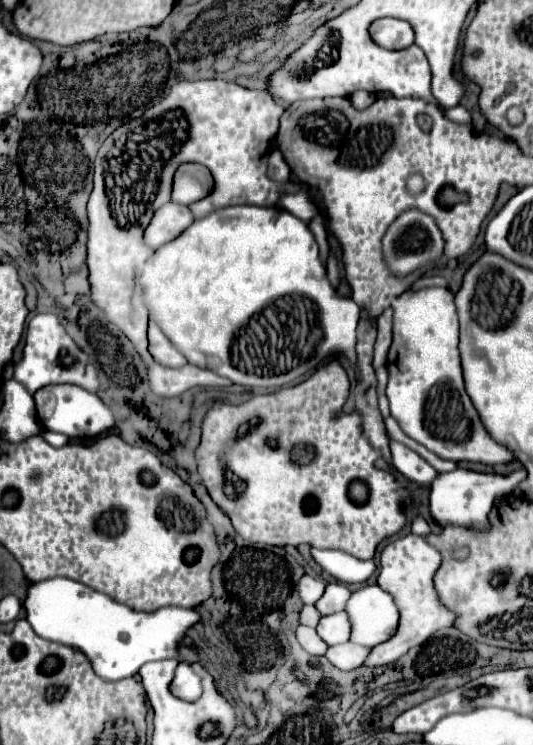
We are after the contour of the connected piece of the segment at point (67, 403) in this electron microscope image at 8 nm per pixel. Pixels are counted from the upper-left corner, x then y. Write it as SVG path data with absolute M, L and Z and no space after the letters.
M59 384L59 386L41 388L41 392L35 392L33 398L35 398L37 414L41 416L43 426L51 432L59 432L69 438L83 438L83 436L93 438L93 436L99 436L115 426L113 412L101 402L99 396L93 396L91 392L85 392L83 388Z

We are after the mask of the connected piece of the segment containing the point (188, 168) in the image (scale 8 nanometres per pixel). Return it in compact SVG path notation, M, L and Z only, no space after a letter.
M183 164L173 182L173 202L193 204L213 192L213 176L201 164Z

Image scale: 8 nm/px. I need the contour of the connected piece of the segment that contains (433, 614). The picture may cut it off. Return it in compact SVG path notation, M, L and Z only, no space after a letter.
M415 534L399 538L383 548L377 584L385 588L389 594L393 594L393 598L397 600L397 608L401 612L401 620L399 620L397 634L385 644L375 646L365 666L391 664L399 660L409 648L423 644L435 632L443 628L451 628L455 624L455 614L441 604L439 594L433 584L433 576L439 566L441 566L441 554L425 538L415 536Z

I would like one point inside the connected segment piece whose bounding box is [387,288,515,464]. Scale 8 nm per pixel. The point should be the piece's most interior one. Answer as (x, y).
(426, 393)

